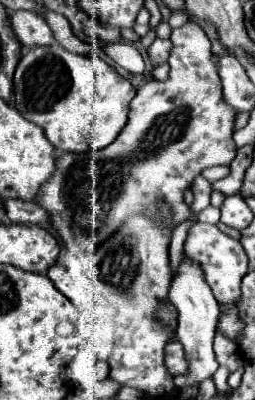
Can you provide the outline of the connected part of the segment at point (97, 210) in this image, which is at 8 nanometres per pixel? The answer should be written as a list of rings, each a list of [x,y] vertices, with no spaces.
[[[188,21],[182,27],[172,29],[170,41],[174,43],[170,53],[170,77],[166,81],[148,79],[130,101],[130,113],[124,129],[118,137],[100,151],[84,151],[84,153],[68,153],[60,155],[56,163],[56,173],[52,181],[48,181],[38,197],[38,203],[48,209],[52,217],[52,225],[58,229],[64,239],[68,251],[88,251],[94,249],[104,237],[110,237],[128,213],[136,213],[140,205],[152,201],[152,197],[164,197],[172,201],[172,213],[176,213],[172,225],[176,227],[184,219],[188,219],[190,207],[182,203],[182,191],[190,187],[194,177],[198,177],[204,169],[214,165],[230,165],[236,155],[236,143],[232,139],[234,133],[234,111],[228,109],[220,97],[220,77],[216,65],[210,61],[210,39],[204,37],[204,31]]]

